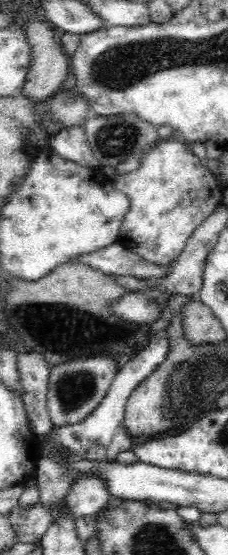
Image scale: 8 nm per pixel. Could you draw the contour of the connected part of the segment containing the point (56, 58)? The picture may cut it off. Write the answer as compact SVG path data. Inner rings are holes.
M32 16L26 18L22 29L26 32L28 43L32 47L32 64L28 74L28 80L22 88L22 95L31 102L38 103L42 100L50 99L55 91L60 91L63 88L63 82L67 78L68 56L58 41L58 31L56 31L49 23L42 22L42 20L34 20Z

